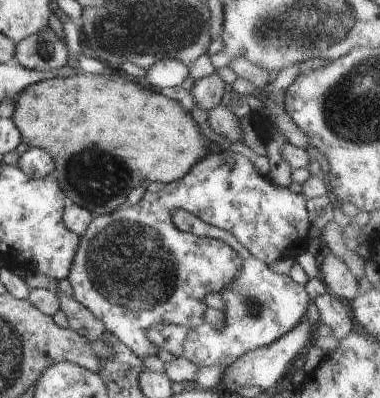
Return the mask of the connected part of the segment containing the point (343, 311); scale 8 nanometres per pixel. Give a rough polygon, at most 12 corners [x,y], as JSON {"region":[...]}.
{"region":[[327,291],[313,302],[338,340],[358,328],[348,303]]}

